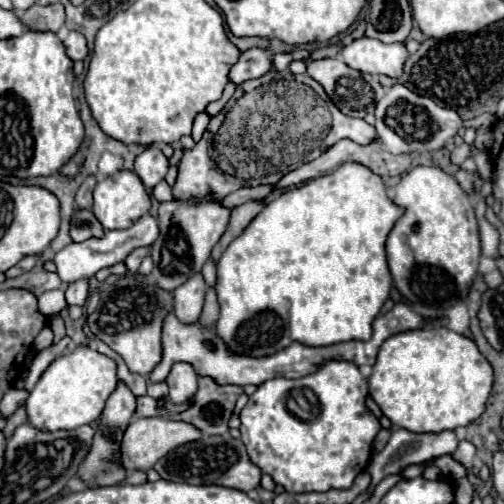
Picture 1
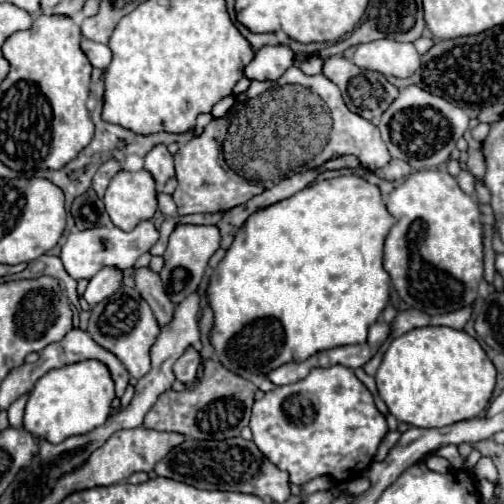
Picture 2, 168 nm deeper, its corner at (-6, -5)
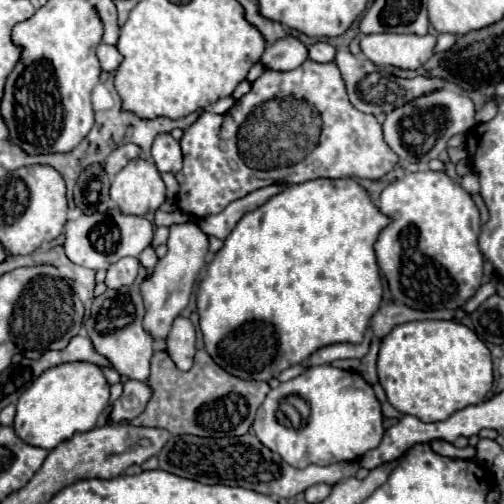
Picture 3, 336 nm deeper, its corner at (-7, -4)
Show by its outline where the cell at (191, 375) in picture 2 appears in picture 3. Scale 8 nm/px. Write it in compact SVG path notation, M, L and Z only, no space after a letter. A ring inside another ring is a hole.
M178 316L166 336L166 350L174 364L180 370L190 370L192 368L192 358L194 358L194 326L188 318Z

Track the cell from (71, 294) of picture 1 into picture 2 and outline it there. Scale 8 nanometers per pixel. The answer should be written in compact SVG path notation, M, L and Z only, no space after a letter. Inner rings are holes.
M105 267L103 271L99 271L97 275L93 275L89 279L89 285L85 289L85 301L89 305L97 305L99 301L107 299L109 295L113 295L119 285L121 285L121 271L115 271L115 267Z

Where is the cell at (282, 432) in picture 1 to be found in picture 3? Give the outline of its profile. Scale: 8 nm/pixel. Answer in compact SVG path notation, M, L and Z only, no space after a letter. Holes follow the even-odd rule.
M312 366L306 374L282 382L278 388L270 390L262 406L258 408L254 420L254 432L272 452L280 454L288 464L296 468L306 468L308 464L328 466L332 462L352 462L358 460L366 450L380 444L384 436L380 402L374 396L372 386L354 370L340 370L334 366Z

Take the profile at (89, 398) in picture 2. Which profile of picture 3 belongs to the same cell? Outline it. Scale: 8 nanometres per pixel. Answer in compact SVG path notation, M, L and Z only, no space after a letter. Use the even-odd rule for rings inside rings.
M64 362L42 372L36 382L18 398L14 432L20 440L52 450L60 442L72 438L76 432L92 430L98 416L106 408L110 398L110 384L102 370L90 362Z

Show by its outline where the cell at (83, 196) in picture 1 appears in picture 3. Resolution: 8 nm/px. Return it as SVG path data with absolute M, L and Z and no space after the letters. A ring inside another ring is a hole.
M124 144L124 146L118 146L106 160L106 170L110 176L114 176L118 170L122 170L132 158L140 156L140 146L136 144Z

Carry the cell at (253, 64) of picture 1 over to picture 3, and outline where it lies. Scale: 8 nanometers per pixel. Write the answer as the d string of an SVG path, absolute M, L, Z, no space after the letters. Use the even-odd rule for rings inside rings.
M284 36L262 54L262 62L272 70L294 70L308 58L308 48L294 36Z

